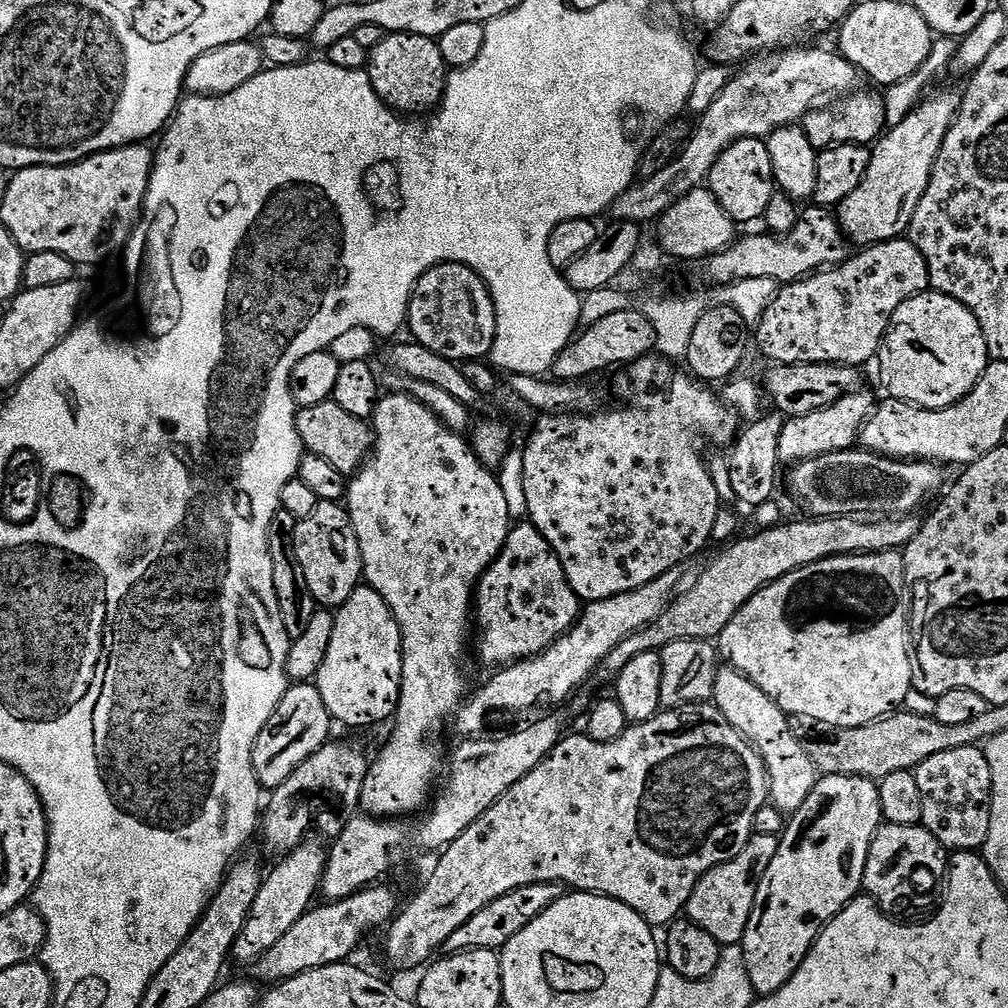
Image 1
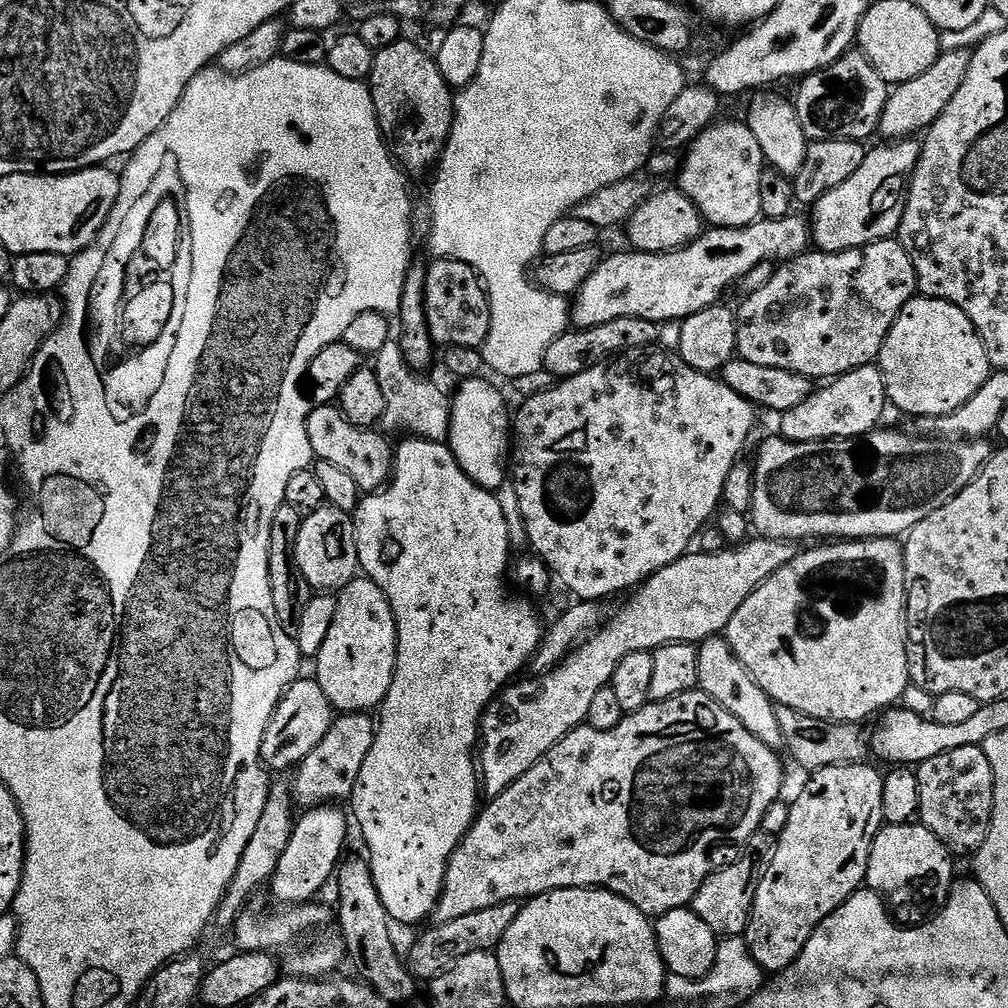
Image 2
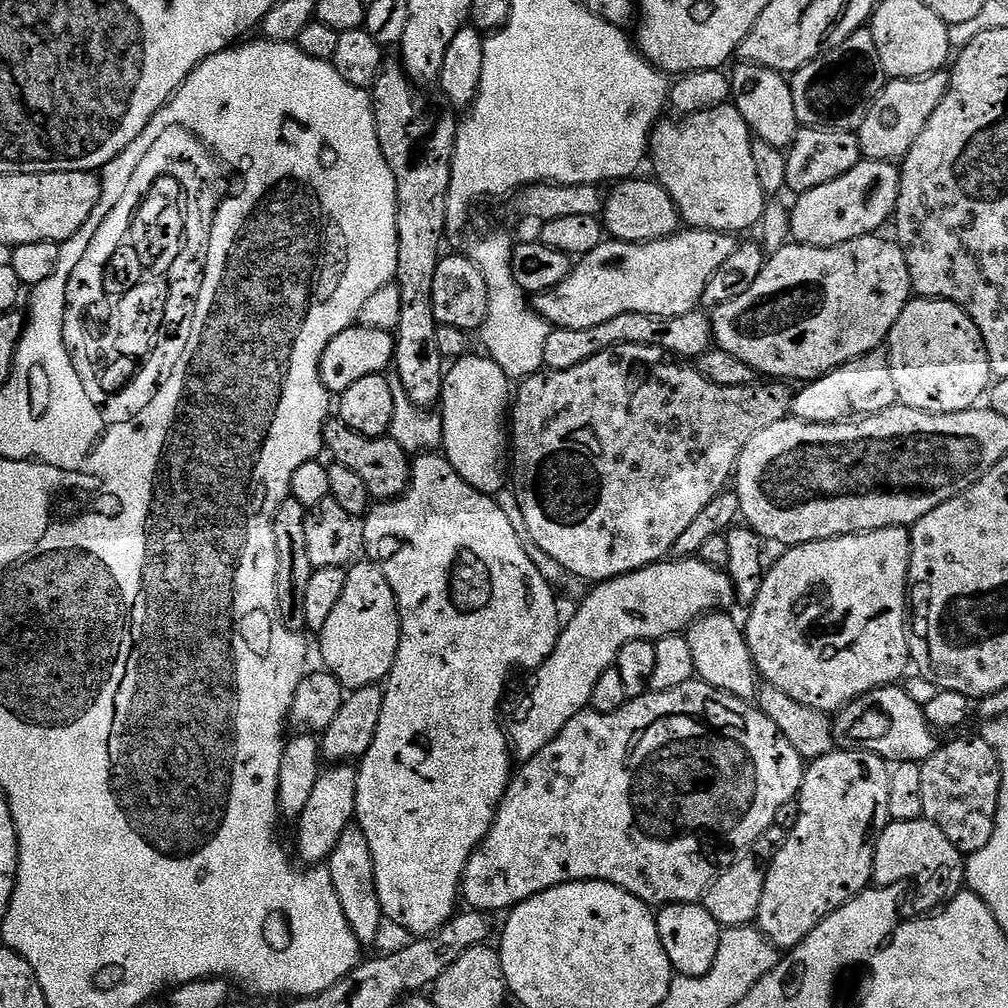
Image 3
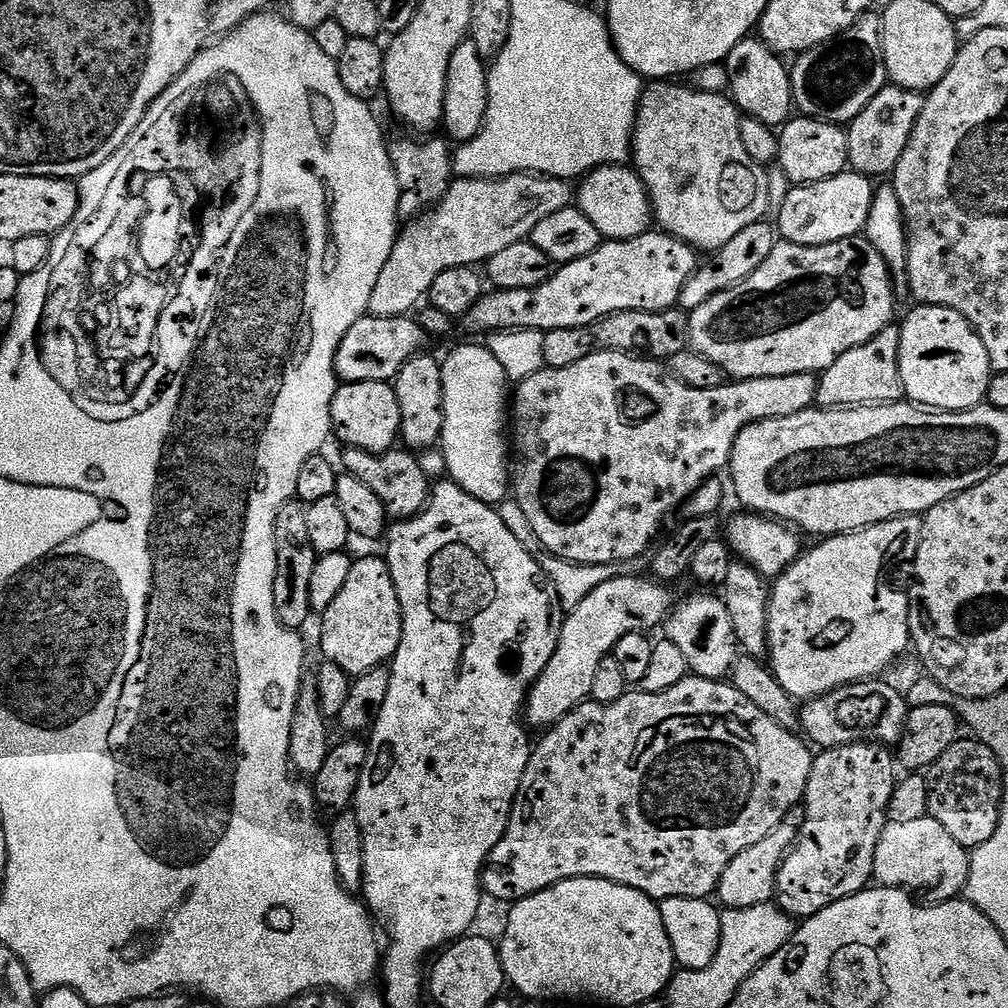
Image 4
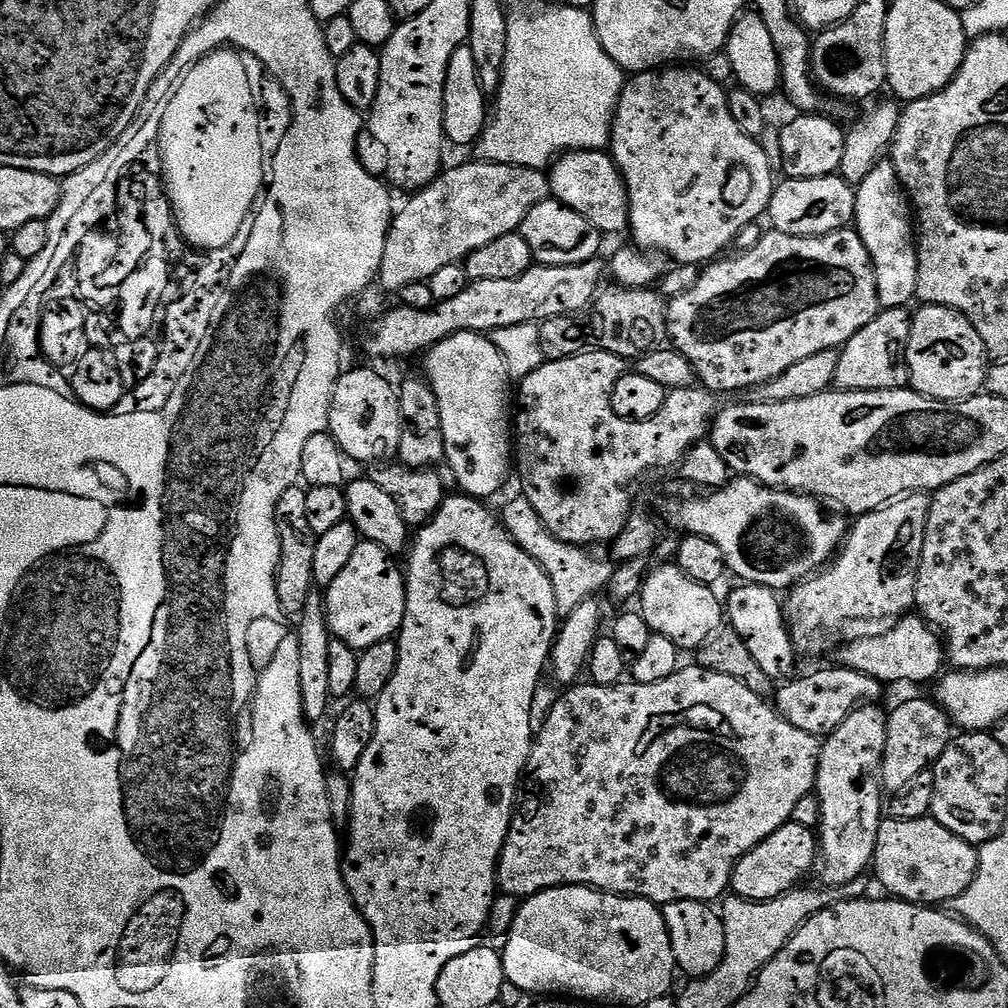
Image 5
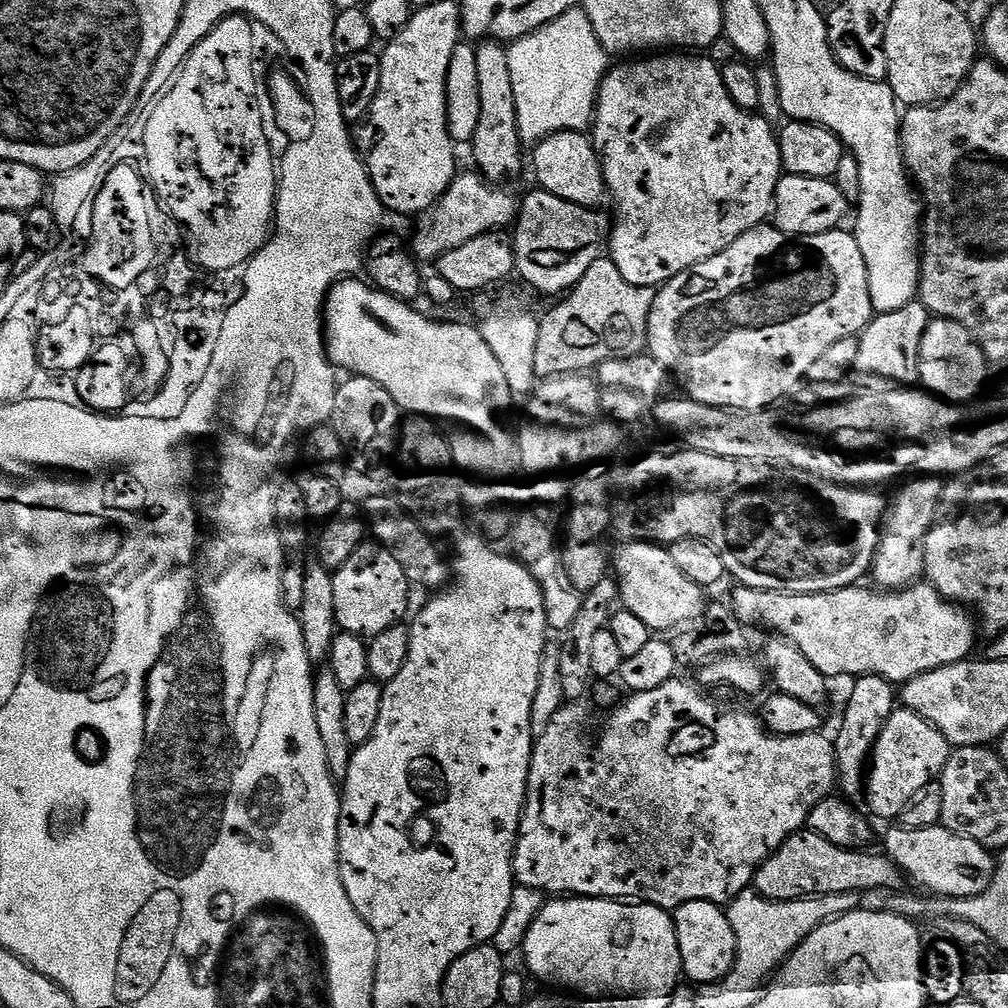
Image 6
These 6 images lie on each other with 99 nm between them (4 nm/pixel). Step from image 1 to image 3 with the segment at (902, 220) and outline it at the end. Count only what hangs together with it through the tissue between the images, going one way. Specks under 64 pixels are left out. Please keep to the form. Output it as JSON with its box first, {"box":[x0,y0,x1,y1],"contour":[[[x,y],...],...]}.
{"box":[790,159,900,248],"contour":[[[861,159],[860,164],[854,166],[854,170],[842,174],[842,178],[834,178],[834,182],[826,182],[826,186],[814,186],[814,190],[806,190],[795,197],[796,205],[792,204],[790,208],[791,239],[797,244],[829,248],[845,244],[854,238],[879,233],[880,227],[895,217],[899,193],[900,170],[895,163]]]}

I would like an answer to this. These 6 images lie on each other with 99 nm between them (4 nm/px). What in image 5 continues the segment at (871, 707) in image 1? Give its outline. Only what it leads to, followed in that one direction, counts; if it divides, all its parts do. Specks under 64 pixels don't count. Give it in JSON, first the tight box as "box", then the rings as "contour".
{"box":[786,494,929,653],"contour":[[[909,494],[892,501],[891,504],[882,507],[877,512],[865,512],[851,525],[850,531],[838,553],[838,555],[823,570],[816,573],[815,576],[809,576],[803,584],[797,584],[791,589],[789,600],[786,600],[786,620],[790,625],[792,633],[792,642],[801,653],[820,652],[828,644],[828,635],[831,632],[839,630],[843,624],[848,624],[851,620],[880,620],[883,616],[892,616],[891,618],[900,618],[905,615],[916,603],[916,575],[920,569],[920,559],[922,558],[922,542],[926,534],[926,522],[928,521],[929,497],[924,494]]]}

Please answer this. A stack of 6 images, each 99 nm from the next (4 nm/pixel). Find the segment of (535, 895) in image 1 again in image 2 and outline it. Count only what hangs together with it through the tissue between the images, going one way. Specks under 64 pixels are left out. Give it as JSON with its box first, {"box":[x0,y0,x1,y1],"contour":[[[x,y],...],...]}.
{"box":[410,900,521,982],"contour":[[[505,900],[498,906],[490,906],[486,910],[478,910],[474,914],[462,914],[462,918],[454,918],[445,924],[433,923],[432,928],[425,927],[420,937],[412,944],[412,960],[410,971],[417,981],[431,982],[442,975],[448,968],[453,968],[462,958],[475,952],[491,952],[500,947],[502,938],[506,938],[506,930],[518,918],[521,905],[514,900]]]}

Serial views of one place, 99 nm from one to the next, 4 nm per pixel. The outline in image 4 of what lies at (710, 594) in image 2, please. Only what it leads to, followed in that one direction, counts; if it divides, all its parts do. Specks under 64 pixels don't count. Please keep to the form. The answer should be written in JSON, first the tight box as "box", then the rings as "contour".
{"box":[526,574,674,730],"contour":[[[640,574],[635,576],[619,575],[615,576],[610,582],[602,582],[602,586],[598,586],[586,598],[582,598],[580,605],[571,609],[565,615],[564,625],[560,631],[558,650],[554,650],[546,670],[542,670],[540,677],[528,690],[526,720],[531,727],[533,724],[534,727],[540,728],[539,730],[547,730],[553,724],[558,723],[563,716],[573,712],[578,705],[585,703],[591,697],[594,674],[598,670],[598,662],[602,662],[602,658],[613,655],[618,638],[624,638],[626,634],[634,632],[651,633],[651,628],[656,628],[659,624],[661,627],[667,621],[668,613],[674,607],[672,592],[668,589],[671,587],[655,578],[643,580],[644,578]]]}

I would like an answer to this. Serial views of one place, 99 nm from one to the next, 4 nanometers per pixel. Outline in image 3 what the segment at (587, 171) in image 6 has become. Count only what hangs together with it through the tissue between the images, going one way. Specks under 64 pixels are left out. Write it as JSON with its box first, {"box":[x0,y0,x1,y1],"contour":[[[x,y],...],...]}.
{"box":[602,178,681,244],"contour":[[[629,178],[619,181],[613,192],[607,193],[602,223],[613,240],[625,240],[631,244],[645,244],[651,240],[665,240],[681,227],[680,211],[674,206],[670,194],[655,179]]]}

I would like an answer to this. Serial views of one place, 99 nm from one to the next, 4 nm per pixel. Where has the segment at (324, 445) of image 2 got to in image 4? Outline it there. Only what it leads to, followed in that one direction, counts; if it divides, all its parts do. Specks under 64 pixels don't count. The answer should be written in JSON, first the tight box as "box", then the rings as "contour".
{"box":[339,447,430,521],"contour":[[[345,447],[341,454],[339,463],[344,463],[343,471],[347,475],[358,478],[358,482],[366,482],[374,494],[382,502],[382,506],[388,511],[393,521],[408,520],[417,516],[428,503],[430,495],[430,481],[426,474],[422,474],[422,466],[418,466],[416,456],[411,451],[396,452],[371,452],[362,448]]]}

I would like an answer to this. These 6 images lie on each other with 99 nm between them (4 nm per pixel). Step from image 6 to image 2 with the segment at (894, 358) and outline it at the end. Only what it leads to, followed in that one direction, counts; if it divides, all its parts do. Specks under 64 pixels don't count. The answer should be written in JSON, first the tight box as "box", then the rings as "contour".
{"box":[779,363,889,442],"contour":[[[875,363],[850,370],[845,376],[835,377],[831,382],[817,387],[806,402],[794,406],[794,410],[779,417],[779,435],[785,440],[818,442],[819,440],[854,440],[877,431],[884,407],[889,407],[888,391],[884,375]]]}

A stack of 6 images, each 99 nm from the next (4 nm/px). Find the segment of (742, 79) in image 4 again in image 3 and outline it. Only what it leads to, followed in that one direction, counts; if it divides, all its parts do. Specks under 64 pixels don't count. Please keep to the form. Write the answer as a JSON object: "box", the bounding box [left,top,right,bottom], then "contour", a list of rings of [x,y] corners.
{"box":[730,62,802,150],"contour":[[[747,62],[737,63],[736,69],[731,69],[730,79],[732,82],[732,98],[731,103],[740,111],[742,118],[746,118],[748,129],[752,131],[756,140],[769,143],[770,146],[787,150],[791,148],[797,132],[800,131],[802,125],[800,119],[796,117],[794,110],[794,94],[789,77],[782,72],[775,72],[761,64],[749,64]]]}

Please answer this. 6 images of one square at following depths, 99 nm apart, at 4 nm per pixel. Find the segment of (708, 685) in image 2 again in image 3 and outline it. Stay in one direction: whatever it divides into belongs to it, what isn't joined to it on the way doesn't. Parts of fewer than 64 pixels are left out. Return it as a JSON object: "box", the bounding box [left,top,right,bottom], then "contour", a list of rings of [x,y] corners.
{"box":[686,611,758,701],"contour":[[[723,611],[700,617],[686,635],[690,642],[690,654],[694,654],[696,676],[719,692],[728,692],[740,700],[755,701],[758,696],[758,673],[756,663],[744,639],[741,625],[735,624]]]}

